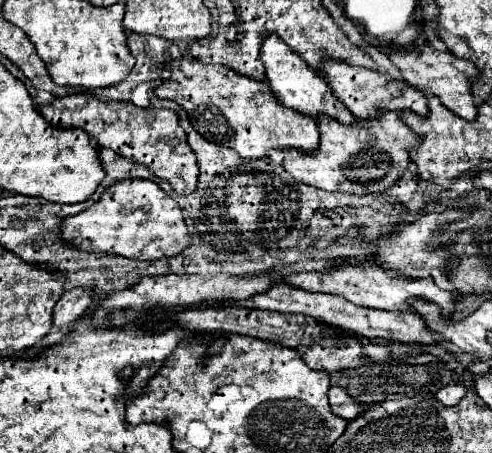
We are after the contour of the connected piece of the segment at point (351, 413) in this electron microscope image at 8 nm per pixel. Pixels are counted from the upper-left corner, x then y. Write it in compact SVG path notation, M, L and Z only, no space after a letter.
M330 388L328 390L328 402L334 416L340 416L344 420L354 420L360 412L360 404L356 404L342 388Z

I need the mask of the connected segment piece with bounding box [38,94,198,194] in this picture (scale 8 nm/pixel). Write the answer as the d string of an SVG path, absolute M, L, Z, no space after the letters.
M70 94L54 98L48 106L38 106L38 112L54 126L82 128L84 132L94 136L98 146L112 148L116 154L146 164L158 178L168 180L178 194L190 194L196 188L198 180L196 156L186 142L186 134L180 128L174 110L154 108L154 120L152 120L152 108L138 108L132 102L102 100L90 94Z

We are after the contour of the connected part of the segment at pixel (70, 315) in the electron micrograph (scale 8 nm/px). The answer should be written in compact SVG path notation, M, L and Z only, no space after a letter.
M86 290L64 292L62 298L54 306L54 324L60 328L64 324L74 322L76 318L80 318L88 310L90 302L92 302L92 298Z

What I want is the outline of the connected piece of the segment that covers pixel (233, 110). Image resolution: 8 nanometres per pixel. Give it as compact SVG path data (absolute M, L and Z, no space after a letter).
M184 54L182 58L178 58L170 64L170 74L154 90L154 94L160 98L168 98L168 100L178 102L186 110L194 130L200 136L204 136L208 142L234 148L244 158L262 158L272 148L276 148L276 150L298 148L298 150L310 152L310 150L316 150L316 146L318 146L320 134L318 134L318 124L314 118L308 118L306 114L298 114L296 110L288 110L286 106L282 106L266 82L242 76L242 74L234 72L232 68L222 66L222 64L202 64L200 60Z

